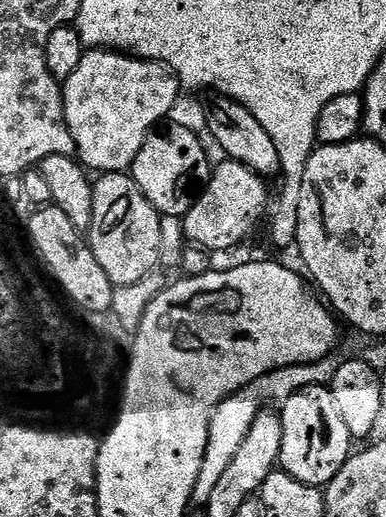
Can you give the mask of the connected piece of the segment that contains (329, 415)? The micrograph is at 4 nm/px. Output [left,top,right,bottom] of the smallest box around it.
[279,386,353,488]

